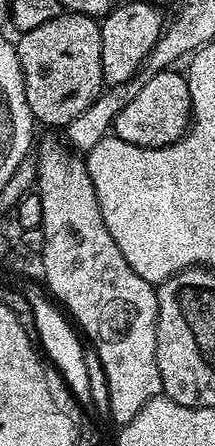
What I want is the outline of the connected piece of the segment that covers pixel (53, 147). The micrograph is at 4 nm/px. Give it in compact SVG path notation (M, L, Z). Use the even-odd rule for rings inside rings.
M45 139L42 143L40 140L35 147L35 193L43 205L43 221L40 226L43 245L39 258L41 267L45 270L44 286L48 294L68 312L72 322L83 332L84 338L89 343L93 342L90 343L92 350L96 351L102 362L103 373L107 377L107 389L110 390L109 415L117 425L124 425L133 420L135 413L139 413L139 409L143 409L147 401L162 394L157 364L157 288L139 277L139 273L135 273L135 269L127 265L127 257L119 253L119 245L115 245L115 237L111 237L103 221L99 197L95 193L95 185L91 181L84 158L58 139Z

